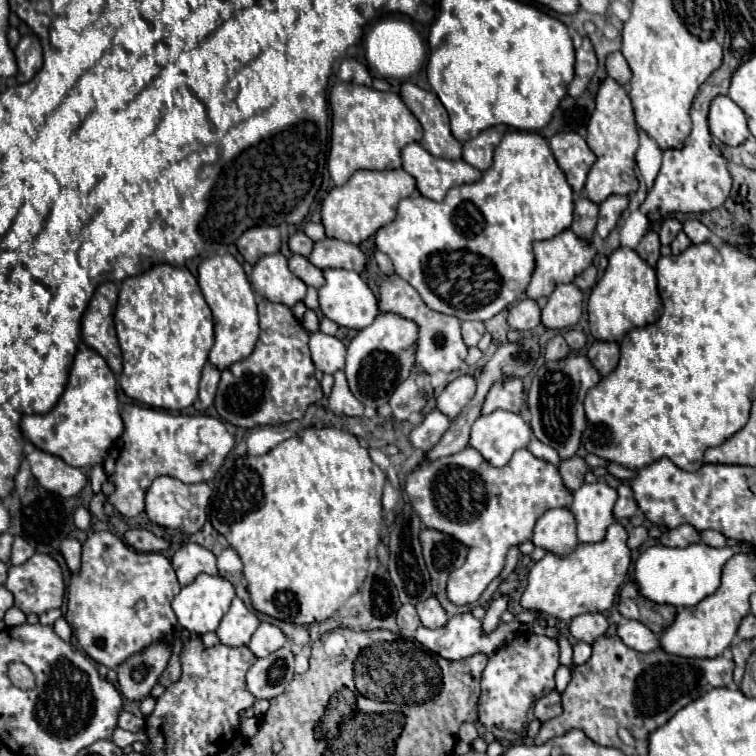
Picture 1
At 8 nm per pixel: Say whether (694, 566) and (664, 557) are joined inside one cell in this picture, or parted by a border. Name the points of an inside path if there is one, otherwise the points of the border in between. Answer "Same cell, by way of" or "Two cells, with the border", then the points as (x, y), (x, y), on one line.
Same cell, by way of (679, 562)

